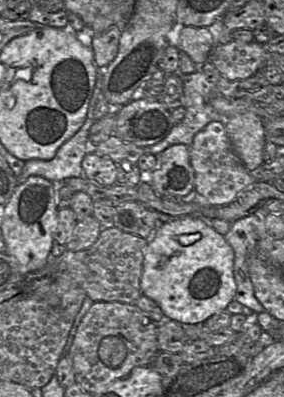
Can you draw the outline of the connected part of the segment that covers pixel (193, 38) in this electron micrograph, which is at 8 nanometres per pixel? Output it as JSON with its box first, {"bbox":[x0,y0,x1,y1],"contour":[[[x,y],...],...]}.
{"bbox":[168,26,215,68],"contour":[[[184,26],[177,35],[171,35],[170,31],[168,42],[186,53],[199,68],[209,60],[215,46],[214,36],[206,27]]]}

